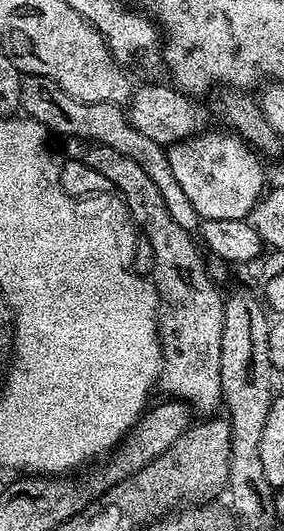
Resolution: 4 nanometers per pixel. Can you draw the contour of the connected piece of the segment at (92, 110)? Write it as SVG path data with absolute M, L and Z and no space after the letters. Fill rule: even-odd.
M28 75L21 85L21 101L19 102L22 114L29 119L35 119L46 127L48 132L59 135L68 135L71 139L91 139L92 144L102 145L129 157L129 161L137 161L141 169L157 185L157 193L161 193L165 201L165 209L169 209L169 217L181 225L181 229L195 233L200 230L201 217L197 209L193 209L193 201L183 190L177 177L173 177L173 169L169 169L167 152L157 141L145 137L143 133L137 133L131 124L127 122L124 112L114 103L82 103L69 93L65 93L53 81L49 81L40 75Z

